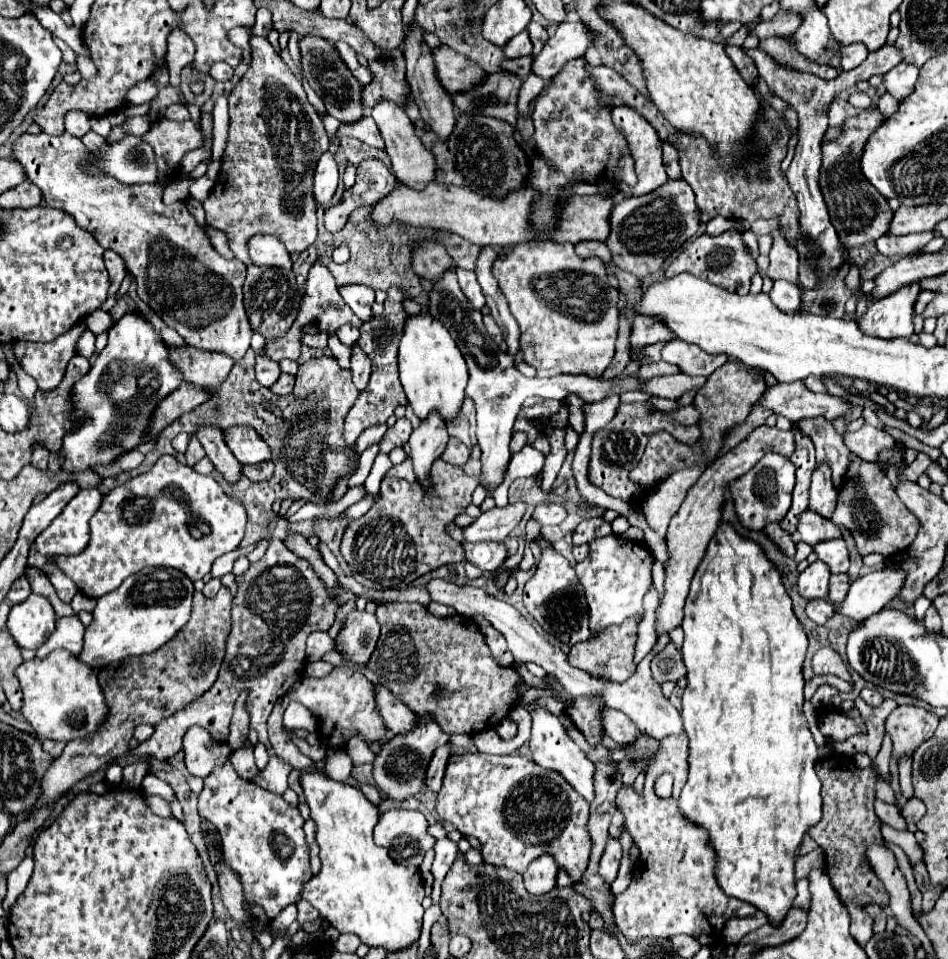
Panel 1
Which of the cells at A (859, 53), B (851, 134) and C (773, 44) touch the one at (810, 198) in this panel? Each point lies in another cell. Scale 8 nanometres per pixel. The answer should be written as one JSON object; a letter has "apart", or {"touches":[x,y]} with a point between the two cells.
{"A":{"touches":[858,65]},"B":{"touches":[824,197]},"C":{"touches":[779,62]}}

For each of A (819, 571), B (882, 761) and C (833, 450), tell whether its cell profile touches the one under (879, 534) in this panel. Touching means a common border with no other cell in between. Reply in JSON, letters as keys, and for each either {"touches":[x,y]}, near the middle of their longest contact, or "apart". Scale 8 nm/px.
{"A":"apart","B":"apart","C":{"touches":[847,473]}}

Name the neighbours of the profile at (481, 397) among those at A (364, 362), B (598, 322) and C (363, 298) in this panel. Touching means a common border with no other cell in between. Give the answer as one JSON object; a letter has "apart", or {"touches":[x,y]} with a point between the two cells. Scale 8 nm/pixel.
{"A":"apart","B":{"touches":[579,374]},"C":"apart"}

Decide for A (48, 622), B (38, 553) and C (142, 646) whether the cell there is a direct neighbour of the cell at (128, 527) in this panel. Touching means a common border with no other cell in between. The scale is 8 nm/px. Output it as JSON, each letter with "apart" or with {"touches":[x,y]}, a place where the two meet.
{"A":"apart","B":{"touches":[79,552]},"C":{"touches":[145,568]}}

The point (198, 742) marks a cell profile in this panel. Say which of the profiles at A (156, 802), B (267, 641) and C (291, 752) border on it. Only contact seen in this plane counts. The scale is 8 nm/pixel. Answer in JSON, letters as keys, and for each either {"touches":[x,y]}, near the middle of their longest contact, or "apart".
{"A":"apart","B":{"touches":[204,728]},"C":"apart"}

